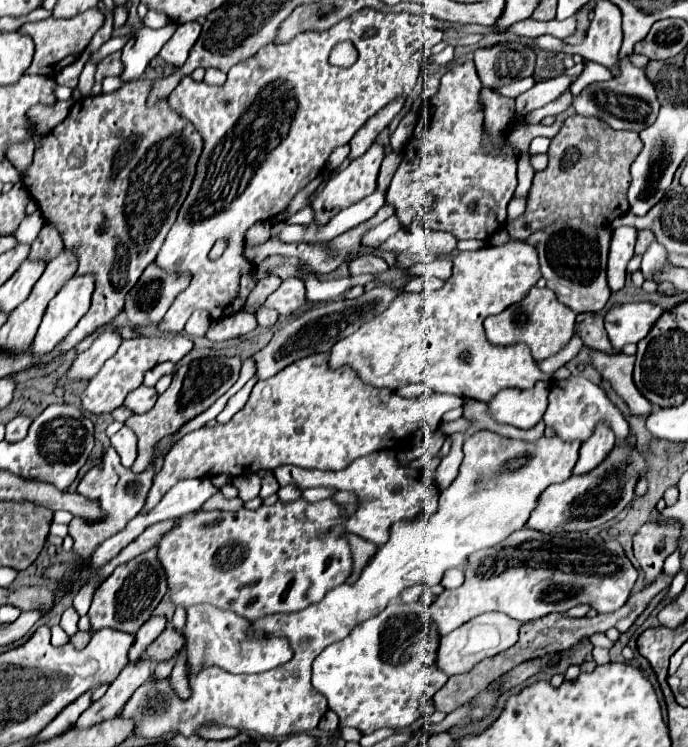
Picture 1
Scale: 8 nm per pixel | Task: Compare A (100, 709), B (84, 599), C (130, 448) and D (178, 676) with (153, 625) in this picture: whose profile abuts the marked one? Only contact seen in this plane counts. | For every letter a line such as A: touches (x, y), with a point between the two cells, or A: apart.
A: touches (138, 659)
B: apart
C: apart
D: apart

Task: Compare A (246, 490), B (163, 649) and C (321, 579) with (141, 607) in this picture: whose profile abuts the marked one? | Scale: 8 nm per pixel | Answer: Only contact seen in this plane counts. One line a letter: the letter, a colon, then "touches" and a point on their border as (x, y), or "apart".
A: apart
B: apart
C: touches (164, 569)

